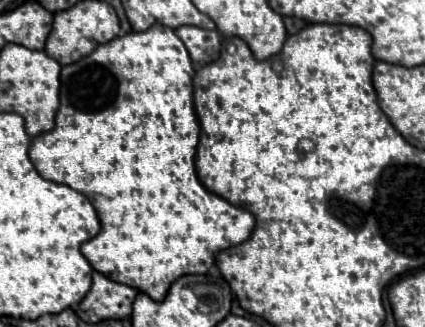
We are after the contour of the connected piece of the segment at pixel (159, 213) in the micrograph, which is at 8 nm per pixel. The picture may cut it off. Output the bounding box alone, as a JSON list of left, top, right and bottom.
[29,25,255,303]

